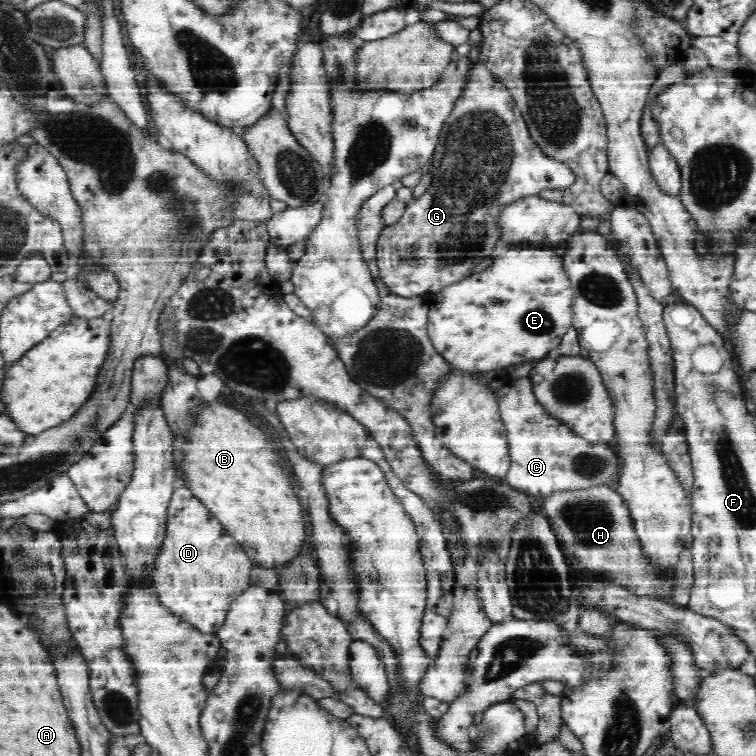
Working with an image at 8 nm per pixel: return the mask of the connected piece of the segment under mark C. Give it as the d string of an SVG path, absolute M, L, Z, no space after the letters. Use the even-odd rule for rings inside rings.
M529 377L512 379L497 391L501 417L507 428L511 467L505 476L513 489L545 500L556 493L615 487L622 470L614 442L584 438L563 419L550 414L533 391Z

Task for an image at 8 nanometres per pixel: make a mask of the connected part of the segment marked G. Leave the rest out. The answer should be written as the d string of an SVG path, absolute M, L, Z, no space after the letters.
M477 63L471 72L471 85L468 86L466 92L459 99L455 110L450 114L448 121L443 126L439 145L428 167L434 173L434 182L432 182L430 190L426 191L419 199L415 198L405 208L400 220L383 230L377 242L377 254L379 258L376 261L379 263L379 271L383 277L383 281L390 287L392 293L406 298L410 298L410 296L422 296L422 294L428 294L428 292L438 294L441 290L446 289L447 286L455 285L457 282L471 277L474 274L476 264L480 264L484 258L491 256L490 252L494 250L496 244L496 222L498 222L496 216L498 216L500 208L506 202L512 202L516 198L524 198L528 194L539 194L542 190L571 187L575 183L575 175L572 169L565 162L560 162L559 159L552 158L546 154L539 143L531 137L531 131L524 121L520 108L517 106L516 97L512 94L511 88L508 87L508 83L504 83L504 79L500 79L498 75L494 75L492 71L488 70L481 63Z

